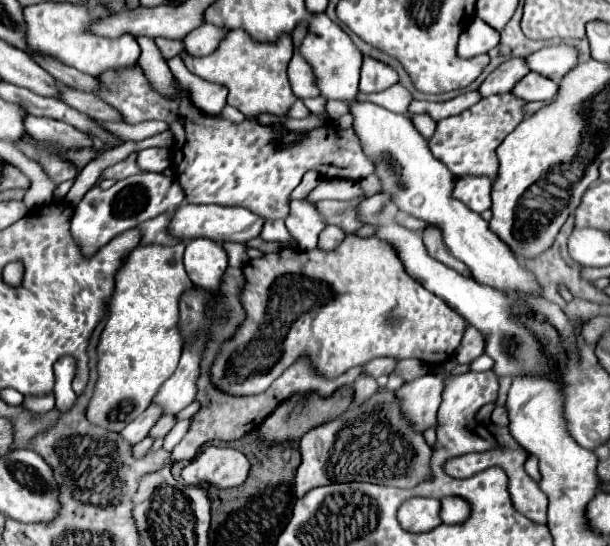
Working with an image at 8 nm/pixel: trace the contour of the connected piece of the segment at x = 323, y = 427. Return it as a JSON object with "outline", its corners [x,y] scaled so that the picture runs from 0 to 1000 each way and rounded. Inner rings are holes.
{"outline":[[[620,711],[587,747],[574,744],[557,762],[511,784],[492,806],[495,850],[485,864],[485,905],[548,883],[610,883],[649,894],[679,894],[705,868],[708,821],[656,755],[649,718]]]}

